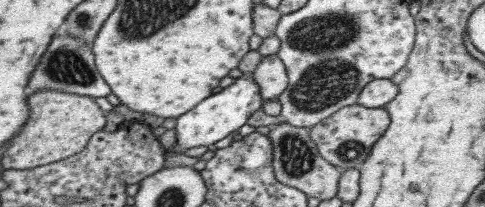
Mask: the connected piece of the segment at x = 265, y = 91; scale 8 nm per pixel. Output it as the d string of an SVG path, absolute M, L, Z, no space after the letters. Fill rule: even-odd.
M276 54L261 57L251 76L258 86L259 96L268 101L279 96L288 83L283 63Z

